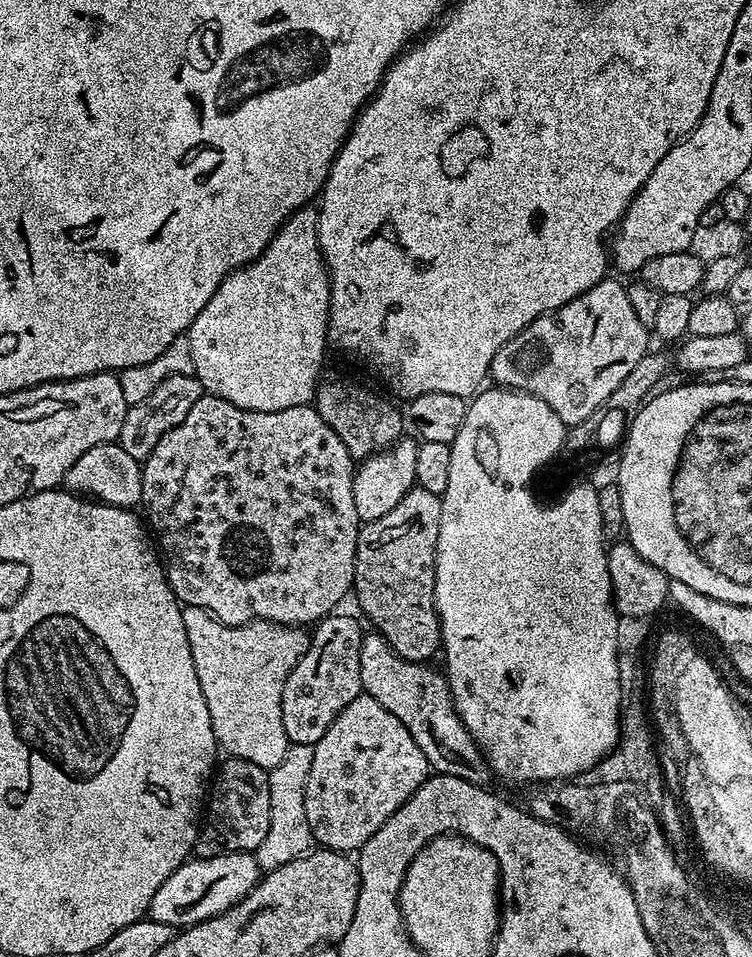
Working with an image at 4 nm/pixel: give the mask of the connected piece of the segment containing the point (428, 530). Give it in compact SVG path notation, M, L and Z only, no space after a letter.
M413 487L402 498L402 502L398 502L398 506L394 506L394 510L390 510L390 514L382 514L382 518L367 521L361 527L358 534L358 542L356 543L356 561L354 562L354 578L352 579L352 592L356 600L360 603L360 608L364 611L363 619L373 624L371 626L381 638L392 647L402 659L409 660L412 663L423 664L431 661L432 655L441 651L440 642L440 619L436 613L436 603L434 602L434 578L436 577L436 551L438 550L438 526L442 522L442 499L441 497L430 494L430 490L422 490Z

